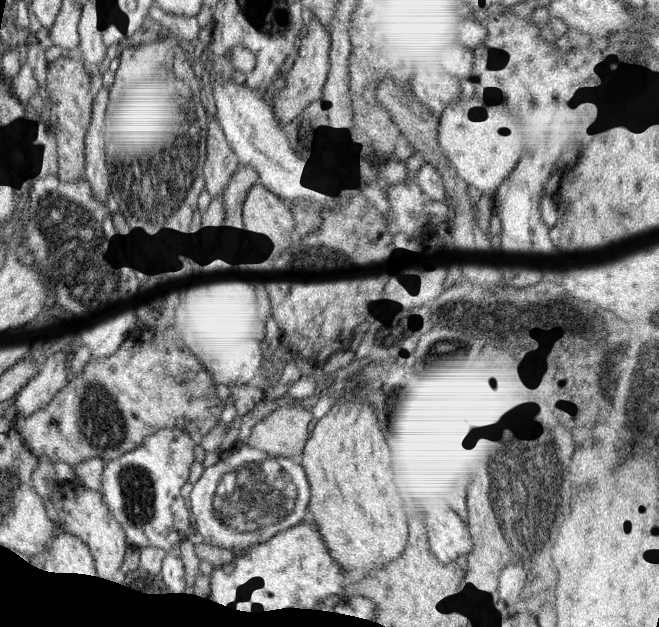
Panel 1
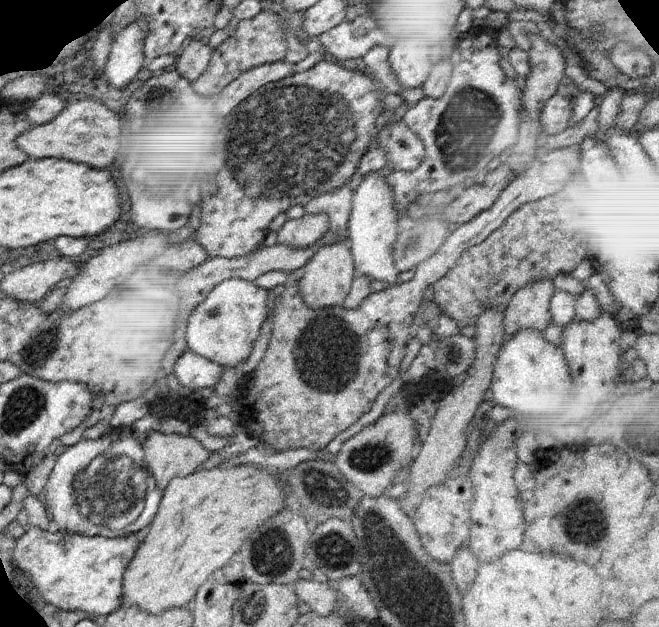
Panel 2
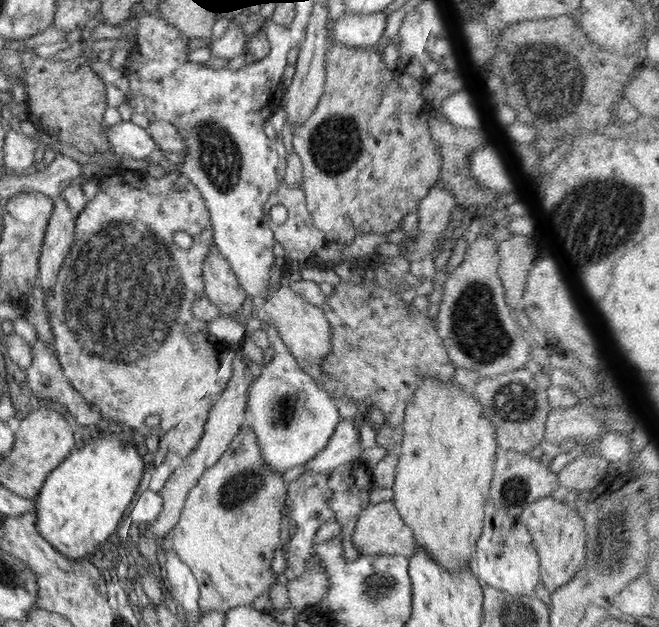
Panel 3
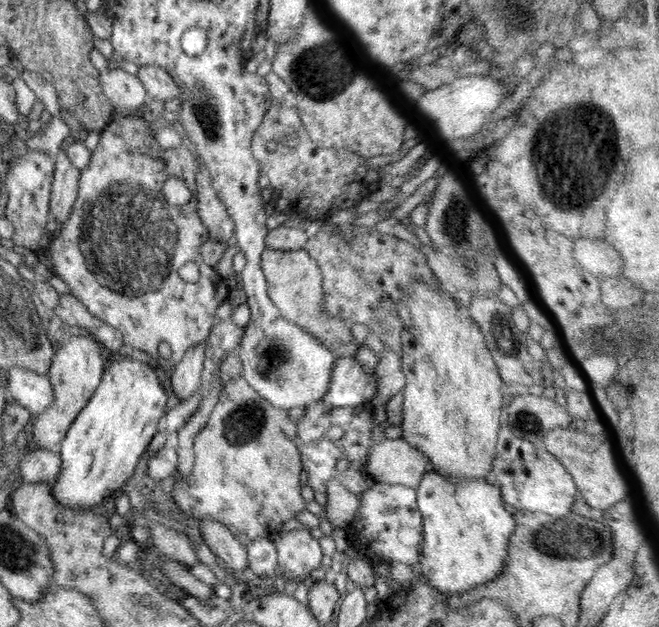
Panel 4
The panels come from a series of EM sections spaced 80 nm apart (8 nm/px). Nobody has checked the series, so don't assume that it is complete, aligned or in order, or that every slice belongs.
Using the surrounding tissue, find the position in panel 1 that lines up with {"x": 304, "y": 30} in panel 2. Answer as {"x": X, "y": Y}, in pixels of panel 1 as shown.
{"x": 92, "y": 40}

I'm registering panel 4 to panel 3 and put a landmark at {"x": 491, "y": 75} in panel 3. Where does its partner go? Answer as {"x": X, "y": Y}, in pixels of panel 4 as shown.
{"x": 454, "y": 21}

